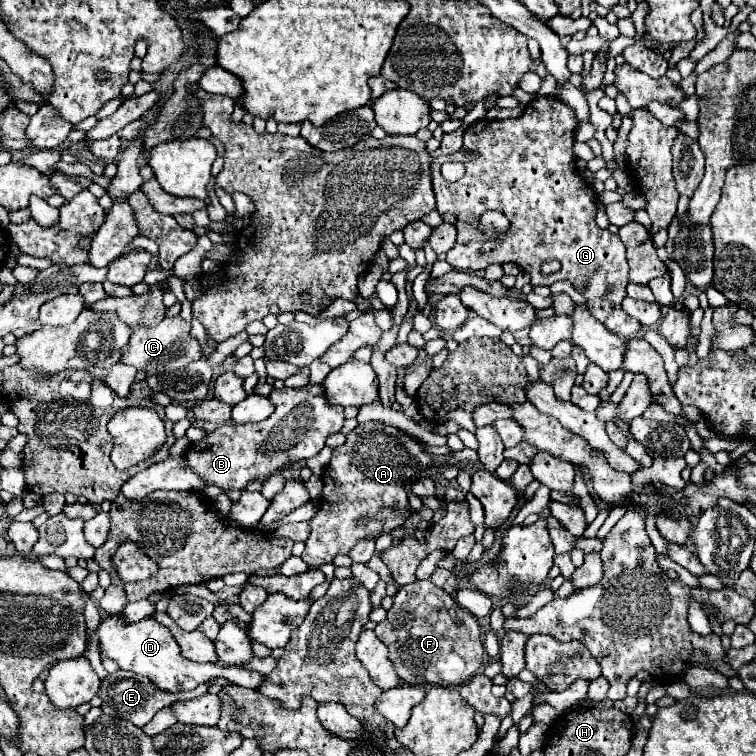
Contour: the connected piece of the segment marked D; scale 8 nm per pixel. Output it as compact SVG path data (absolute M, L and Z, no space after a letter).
M105 615L101 617L101 623L95 635L99 639L99 653L103 657L113 659L119 665L119 669L129 669L149 677L163 691L177 693L177 691L195 689L197 685L209 681L211 677L223 677L231 683L237 683L249 689L259 689L265 679L259 671L249 671L243 667L219 667L215 663L193 663L185 659L171 631L167 631L167 627L161 627L161 623L157 623L153 617L149 619L145 617L137 623L129 623L123 615Z

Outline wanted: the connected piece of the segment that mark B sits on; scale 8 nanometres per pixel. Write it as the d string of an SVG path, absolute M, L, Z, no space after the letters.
M305 385L301 389L285 387L281 391L273 389L269 401L275 411L265 421L251 425L223 423L209 431L201 441L191 443L185 451L185 463L205 485L215 485L223 493L233 489L243 491L249 481L263 481L291 463L315 457L325 447L325 439L331 433L337 433L345 421L343 407L329 407L325 397L321 397L321 385Z

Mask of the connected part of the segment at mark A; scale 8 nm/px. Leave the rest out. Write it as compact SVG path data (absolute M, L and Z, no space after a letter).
M359 423L347 435L345 445L333 449L331 463L323 473L321 507L309 521L311 533L305 541L301 559L309 565L309 569L319 569L323 563L333 563L337 555L347 555L359 541L381 535L385 525L383 519L371 521L365 527L355 527L355 519L361 515L375 515L387 507L399 513L411 511L409 491L413 487L413 479L431 467L433 459L423 441L389 423Z

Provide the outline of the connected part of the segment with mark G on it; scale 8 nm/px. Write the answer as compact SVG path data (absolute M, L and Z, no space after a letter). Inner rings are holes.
M535 97L517 119L505 119L505 121L489 121L481 119L465 129L463 135L463 147L465 149L479 149L481 157L471 161L469 157L449 157L453 161L463 161L467 171L463 179L449 183L441 175L441 165L447 161L435 159L431 163L431 179L433 179L433 191L437 197L437 211L443 217L443 221L453 223L457 227L457 241L453 245L453 251L447 251L447 263L455 267L457 271L467 269L485 269L491 263L517 263L525 273L531 275L531 285L553 285L559 279L567 279L575 285L575 289L585 297L589 311L597 321L601 321L609 331L621 335L621 339L631 339L641 329L641 323L637 319L629 317L621 309L621 301L625 299L625 287L627 287L627 275L629 275L629 263L625 259L625 245L621 239L605 229L599 229L595 225L595 193L593 189L579 177L575 165L573 165L573 141L575 141L575 127L577 119L569 105L563 101L557 101L557 97ZM487 209L499 209L503 211L509 221L511 229L505 233L505 237L499 243L489 243L483 239L481 231L477 229L477 219ZM547 259L559 259L561 269L549 277L541 273L541 265Z

